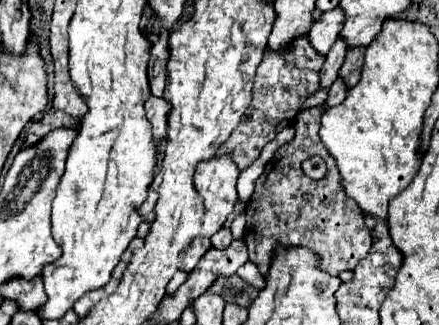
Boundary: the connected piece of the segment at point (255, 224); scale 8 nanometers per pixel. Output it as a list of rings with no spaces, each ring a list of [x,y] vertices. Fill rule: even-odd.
[[[310,108],[296,118],[296,134],[290,142],[280,146],[274,158],[264,168],[264,184],[256,182],[254,194],[246,206],[246,236],[244,242],[248,246],[250,262],[254,262],[262,274],[268,276],[268,268],[272,264],[272,256],[276,248],[292,248],[304,246],[310,248],[318,258],[318,268],[336,276],[342,270],[354,270],[360,258],[370,252],[372,236],[364,224],[364,214],[358,210],[358,204],[342,194],[342,184],[338,178],[338,168],[334,158],[318,136],[322,108]],[[310,156],[322,156],[328,174],[322,180],[308,178],[300,164]]]

